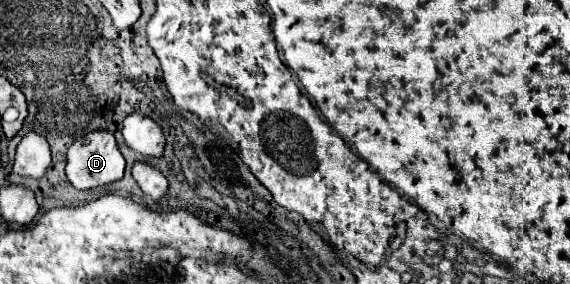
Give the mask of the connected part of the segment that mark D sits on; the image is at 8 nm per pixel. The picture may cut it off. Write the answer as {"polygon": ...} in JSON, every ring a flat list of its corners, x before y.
{"polygon":[[96,130,96,132,88,132,86,136,82,136,80,140,76,140,70,148,68,148,68,164,66,164,66,176,70,180,70,184,78,190,92,190,98,186,106,186,112,184,116,180,120,180,124,176,124,156,120,154,116,140,110,132,106,130]]}

